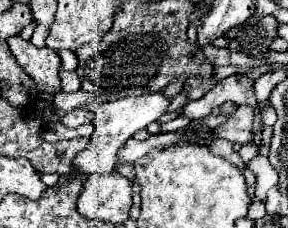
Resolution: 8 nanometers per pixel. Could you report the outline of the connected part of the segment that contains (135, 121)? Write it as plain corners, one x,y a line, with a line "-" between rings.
155,92
155,94
147,94
147,96
139,96
139,98
121,98
115,102
103,102
93,110
93,134
89,140
89,146
79,152
73,158
73,172
69,176
61,176
59,184
65,184
67,180
75,178
75,176
89,176
89,174
109,174
115,170
117,164
117,152
121,150
121,146
137,132
147,128
147,124
155,122
159,116
163,116
167,112
169,100
163,96
163,92

